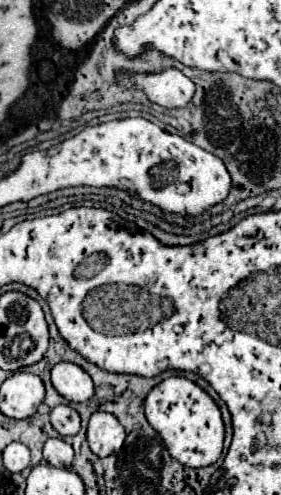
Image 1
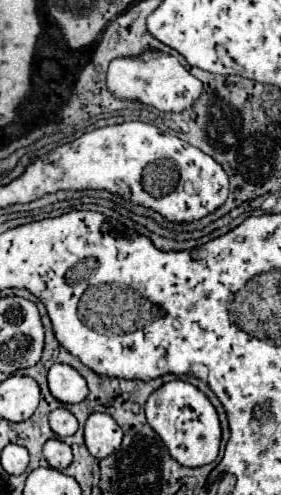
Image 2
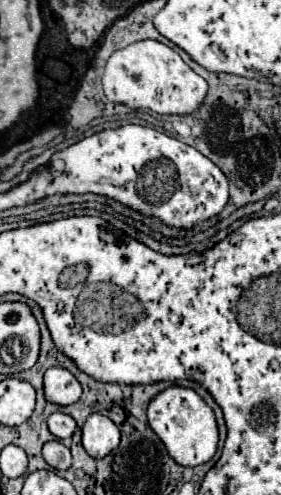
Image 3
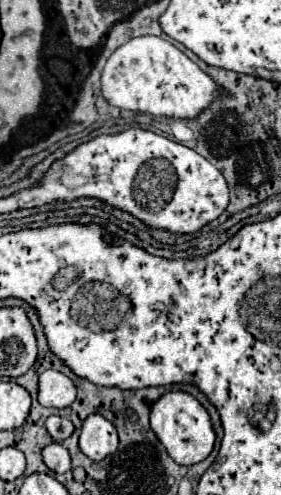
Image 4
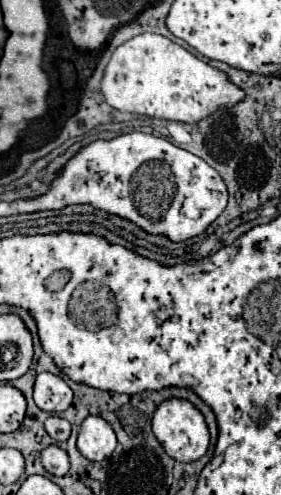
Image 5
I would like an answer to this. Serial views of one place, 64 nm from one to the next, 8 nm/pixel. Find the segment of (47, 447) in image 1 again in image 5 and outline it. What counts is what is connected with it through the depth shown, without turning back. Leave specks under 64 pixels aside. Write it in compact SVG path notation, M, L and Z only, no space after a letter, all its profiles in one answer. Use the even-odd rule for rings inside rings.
M58 444L44 448L42 450L42 466L54 476L64 476L70 470L70 460L68 460L66 450L60 448Z

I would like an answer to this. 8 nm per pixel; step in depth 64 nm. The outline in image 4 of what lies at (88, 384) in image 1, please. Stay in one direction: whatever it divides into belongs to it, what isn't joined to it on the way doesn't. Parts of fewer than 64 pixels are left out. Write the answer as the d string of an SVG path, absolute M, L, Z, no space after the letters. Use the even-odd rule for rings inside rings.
M46 370L40 374L38 400L42 406L66 408L76 400L76 384L58 370Z

